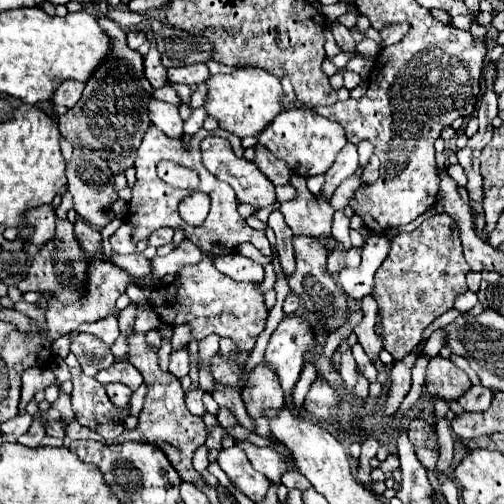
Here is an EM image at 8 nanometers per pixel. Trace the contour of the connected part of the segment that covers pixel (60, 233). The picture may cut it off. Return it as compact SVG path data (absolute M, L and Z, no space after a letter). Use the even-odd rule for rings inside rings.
M57 220L57 230L55 230L55 238L59 240L67 240L73 236L73 224L69 220Z

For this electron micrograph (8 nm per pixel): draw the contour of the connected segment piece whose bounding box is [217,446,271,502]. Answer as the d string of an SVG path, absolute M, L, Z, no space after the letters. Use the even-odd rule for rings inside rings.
M237 446L221 450L219 458L217 458L217 464L229 476L231 484L239 492L243 492L249 500L261 502L265 498L271 482L267 482L267 478L263 478L263 474L253 470L253 466L247 460L247 456L243 454L243 450L239 450Z

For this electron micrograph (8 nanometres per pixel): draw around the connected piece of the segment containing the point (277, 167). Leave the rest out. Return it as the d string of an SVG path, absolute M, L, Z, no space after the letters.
M255 144L255 160L257 168L275 184L275 186L283 186L289 182L291 178L291 170L287 168L287 164L279 158L275 158L267 148L263 148L263 144Z

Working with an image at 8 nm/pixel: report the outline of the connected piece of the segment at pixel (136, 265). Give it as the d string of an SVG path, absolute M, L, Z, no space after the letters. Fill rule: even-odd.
M111 254L109 258L105 256L105 260L113 262L115 266L127 270L131 276L139 278L139 276L147 276L151 272L151 262L141 256L141 254L131 254L131 256L121 256L121 254Z

